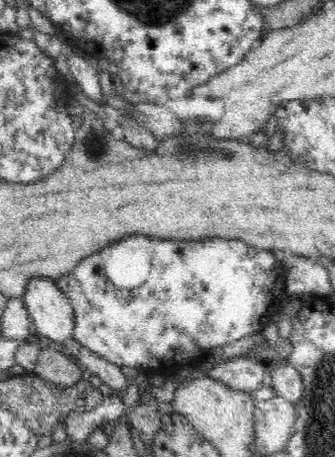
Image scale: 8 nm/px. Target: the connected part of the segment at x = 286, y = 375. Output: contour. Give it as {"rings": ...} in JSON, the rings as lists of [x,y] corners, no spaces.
{"rings":[[[288,361],[280,365],[268,363],[273,378],[273,389],[279,398],[294,405],[304,396],[304,383],[297,369]]]}

